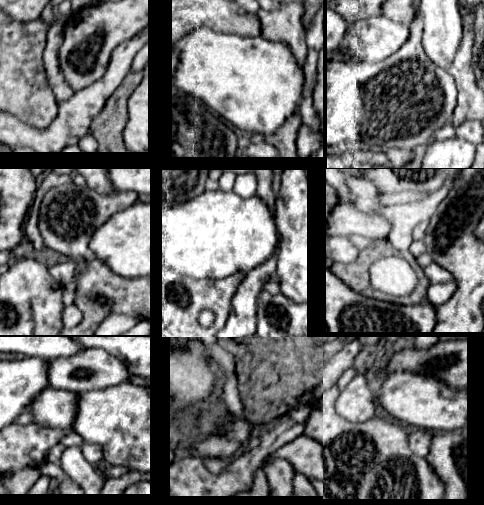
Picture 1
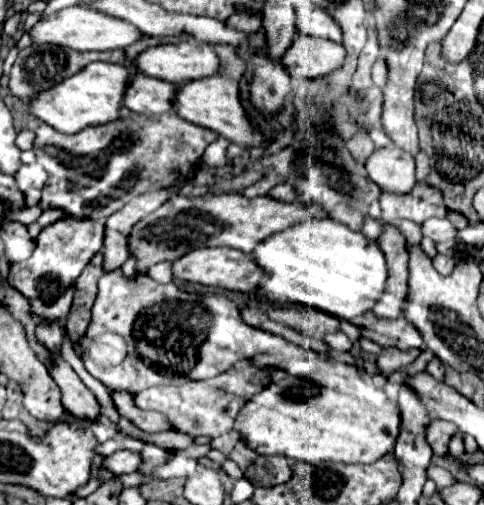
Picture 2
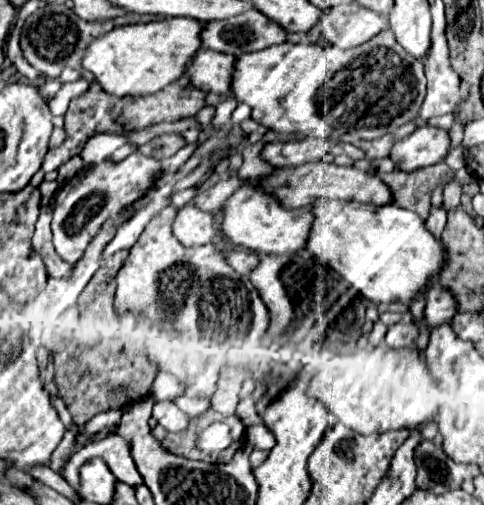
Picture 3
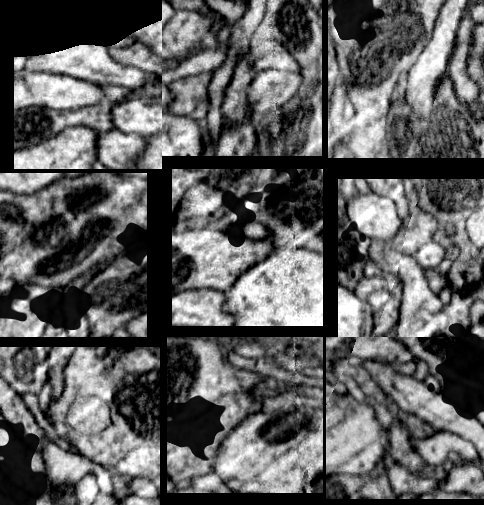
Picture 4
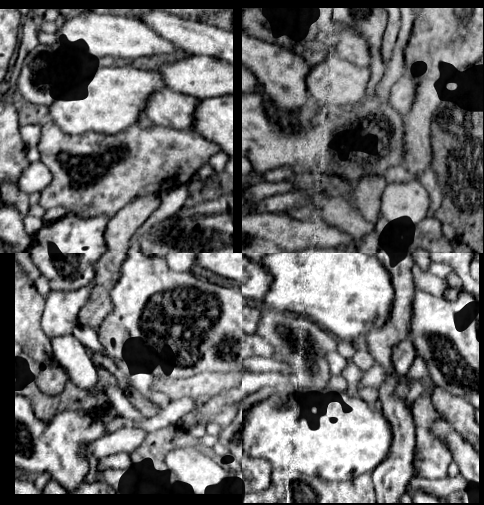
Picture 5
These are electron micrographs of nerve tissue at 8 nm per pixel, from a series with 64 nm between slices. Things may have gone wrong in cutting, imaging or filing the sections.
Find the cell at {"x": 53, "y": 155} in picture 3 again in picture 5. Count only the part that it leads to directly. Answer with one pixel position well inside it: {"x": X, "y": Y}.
{"x": 93, "y": 174}

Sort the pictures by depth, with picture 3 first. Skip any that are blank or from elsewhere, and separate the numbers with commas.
3, 1, 5, 2, 4

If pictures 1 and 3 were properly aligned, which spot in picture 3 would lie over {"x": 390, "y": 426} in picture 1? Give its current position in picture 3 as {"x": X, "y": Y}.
{"x": 220, "y": 250}

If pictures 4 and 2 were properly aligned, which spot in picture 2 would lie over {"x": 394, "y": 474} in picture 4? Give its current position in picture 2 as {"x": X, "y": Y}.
{"x": 398, "y": 461}

